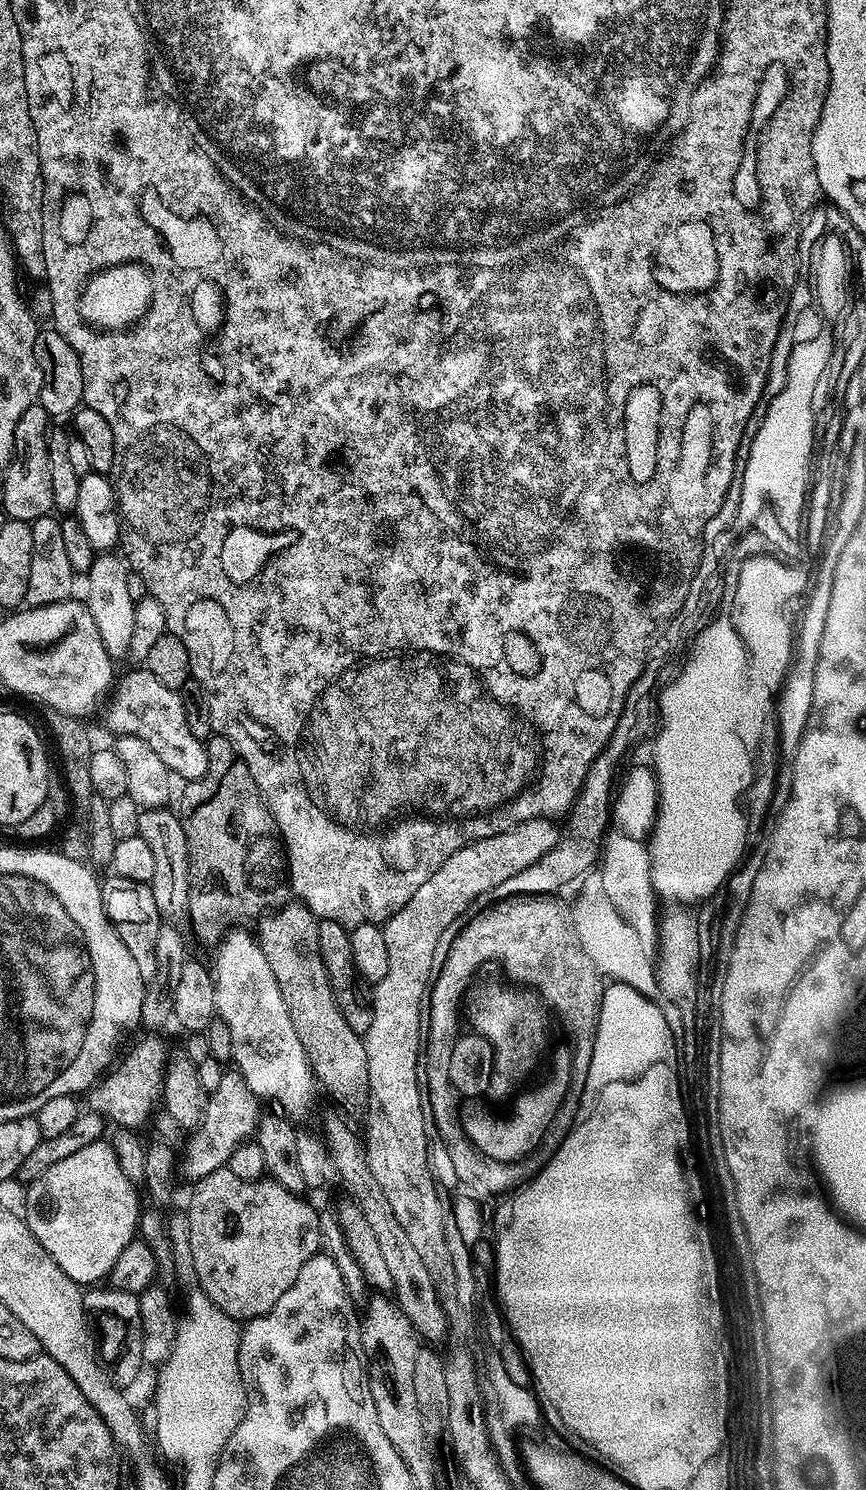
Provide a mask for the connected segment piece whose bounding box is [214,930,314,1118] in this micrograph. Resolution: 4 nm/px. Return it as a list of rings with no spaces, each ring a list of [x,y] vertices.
[[[234,930],[219,941],[216,952],[216,964],[214,963],[214,979],[216,982],[216,1014],[219,1019],[224,1020],[226,1026],[230,1028],[231,1037],[233,1039],[233,1054],[231,1059],[236,1062],[234,1064],[235,1071],[242,1074],[242,1078],[246,1078],[246,1086],[250,1086],[250,1090],[257,1098],[264,1096],[277,1100],[281,1104],[283,1111],[289,1117],[304,1116],[308,1112],[308,1107],[312,1104],[312,1082],[314,1084],[314,1071],[308,1062],[308,1055],[302,1046],[302,1042],[298,1042],[298,1034],[294,1030],[294,1022],[290,1022],[290,1014],[286,1010],[286,1002],[282,1002],[282,990],[278,990],[278,981],[274,978],[273,972],[270,971],[270,962],[266,962],[266,954],[262,954],[260,949],[260,941],[255,935],[250,936],[246,930]]]

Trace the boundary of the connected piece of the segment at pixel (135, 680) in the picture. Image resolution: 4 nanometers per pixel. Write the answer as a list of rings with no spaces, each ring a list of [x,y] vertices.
[[[146,670],[128,672],[124,677],[115,681],[111,689],[112,701],[108,704],[108,713],[104,720],[112,734],[121,736],[137,736],[142,738],[166,762],[173,777],[187,782],[202,778],[208,765],[208,749],[205,741],[194,738],[190,734],[190,726],[186,722],[186,710],[179,691],[170,686],[162,686],[154,674]]]

